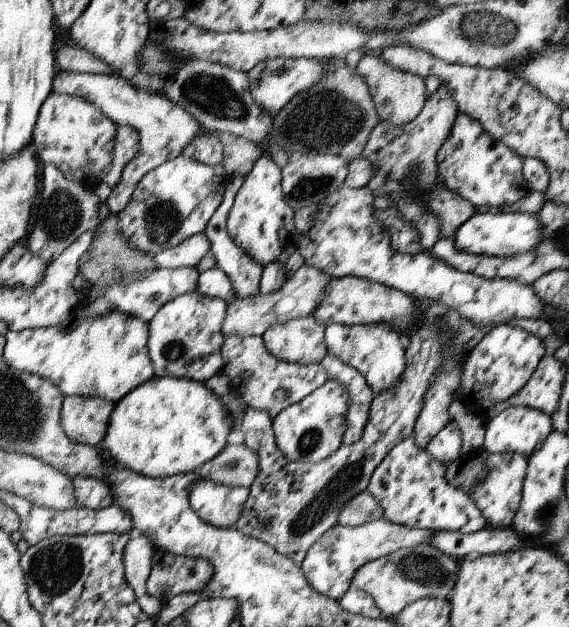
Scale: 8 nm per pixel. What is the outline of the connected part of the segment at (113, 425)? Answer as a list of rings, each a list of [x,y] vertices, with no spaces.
[[[153,377],[115,404],[109,419],[104,441],[99,450],[119,467],[127,467],[149,478],[167,478],[178,474],[197,472],[225,449],[231,431],[235,429],[226,400],[196,380],[175,377]]]

